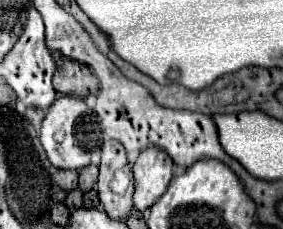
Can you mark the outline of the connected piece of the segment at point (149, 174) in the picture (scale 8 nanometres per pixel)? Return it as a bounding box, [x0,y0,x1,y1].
[132,146,172,212]

